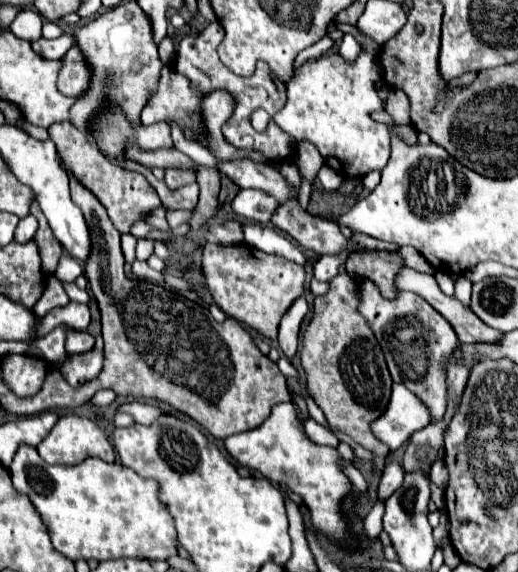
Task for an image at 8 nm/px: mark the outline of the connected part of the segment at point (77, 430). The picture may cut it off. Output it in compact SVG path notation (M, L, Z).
M63 415L57 425L53 427L51 435L45 437L39 445L37 445L39 455L43 457L43 461L47 463L61 463L61 465L75 465L77 461L83 461L87 457L101 457L107 463L115 463L115 449L113 445L107 441L105 433L87 417L77 417L77 415Z

